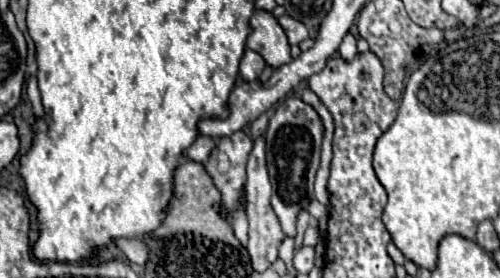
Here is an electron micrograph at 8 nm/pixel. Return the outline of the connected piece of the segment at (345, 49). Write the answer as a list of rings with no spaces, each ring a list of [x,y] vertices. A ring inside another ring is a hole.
[[[351,32],[343,38],[343,42],[341,42],[341,46],[339,46],[339,54],[341,54],[341,58],[345,58],[345,60],[351,60],[351,58],[357,54],[355,38],[353,38]]]

